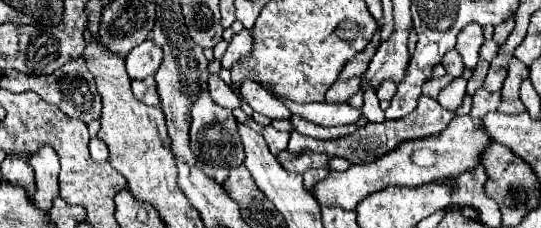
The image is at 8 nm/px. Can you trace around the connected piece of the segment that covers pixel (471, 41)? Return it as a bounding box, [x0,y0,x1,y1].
[456,24,484,70]

